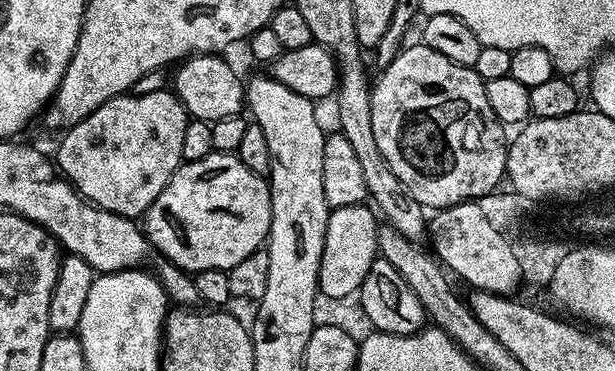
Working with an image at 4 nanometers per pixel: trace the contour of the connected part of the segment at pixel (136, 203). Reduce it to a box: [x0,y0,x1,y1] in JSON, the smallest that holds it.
[54,90,190,220]

